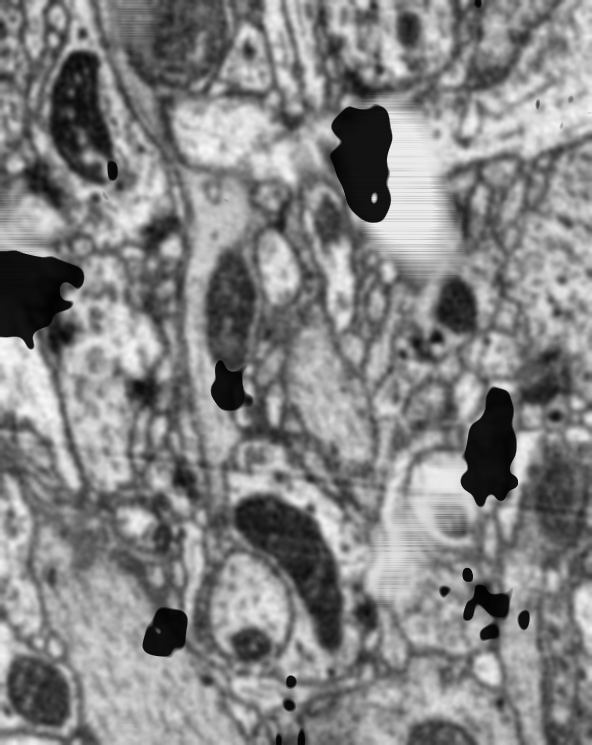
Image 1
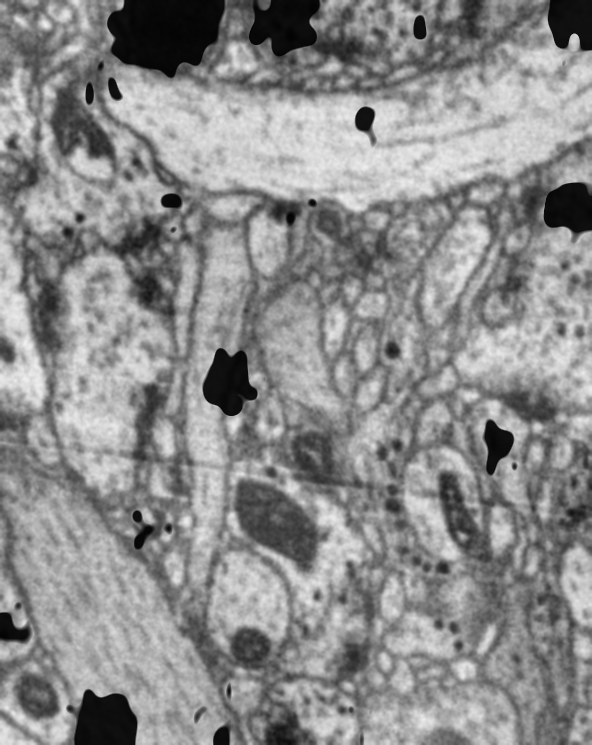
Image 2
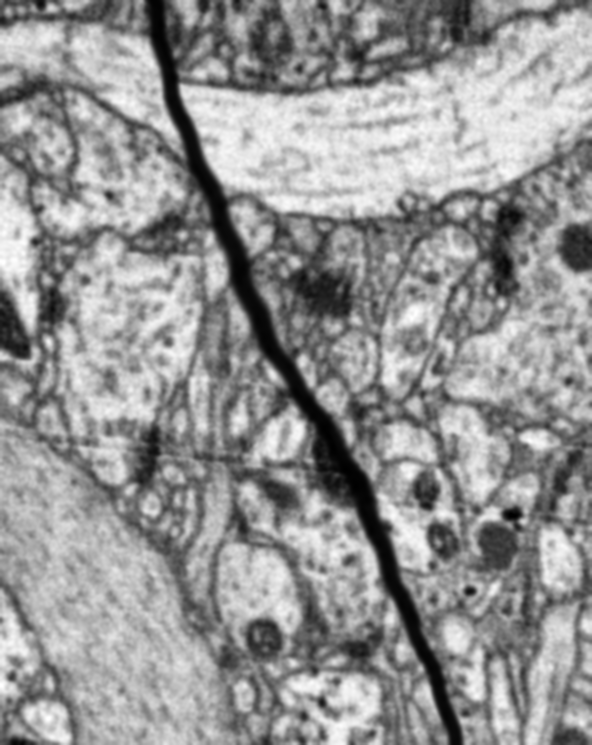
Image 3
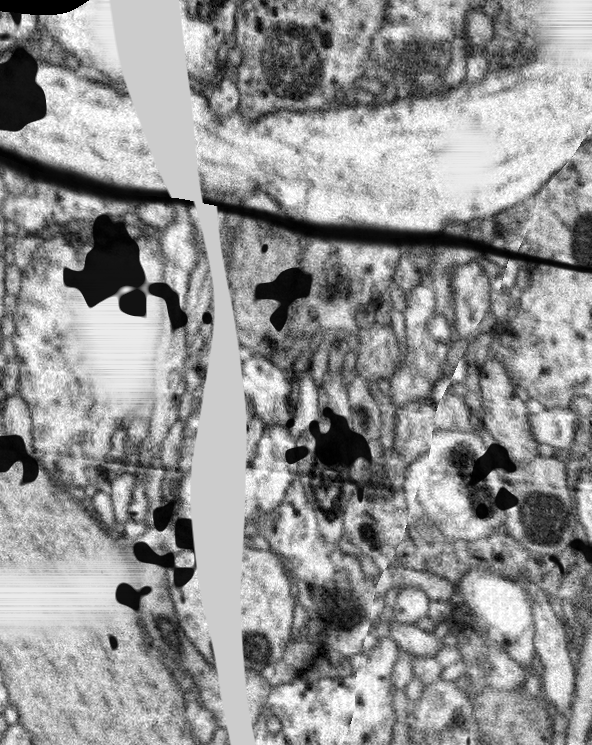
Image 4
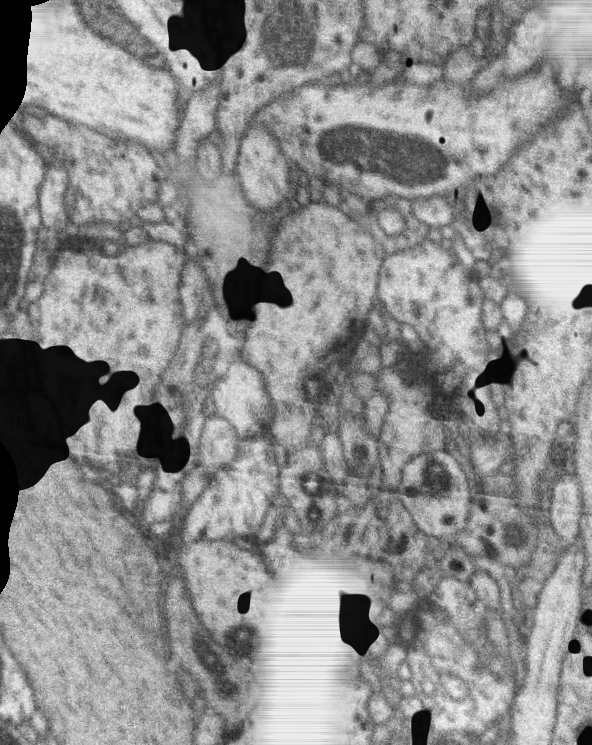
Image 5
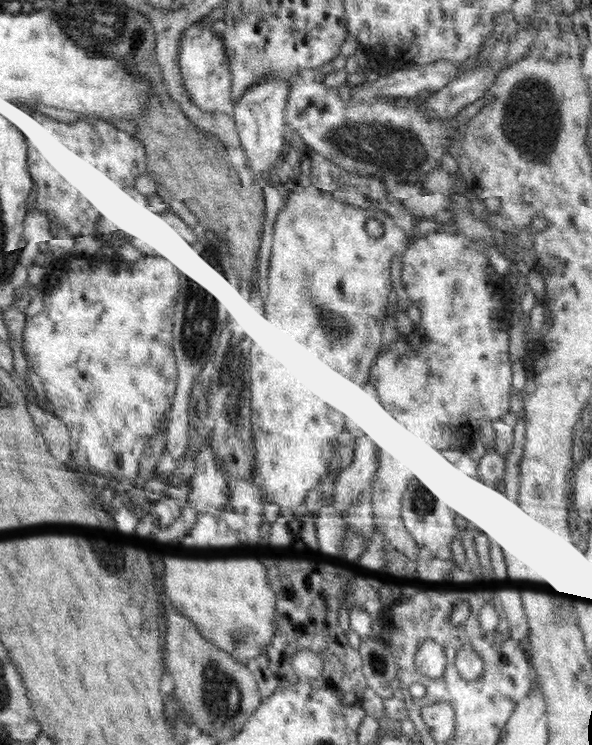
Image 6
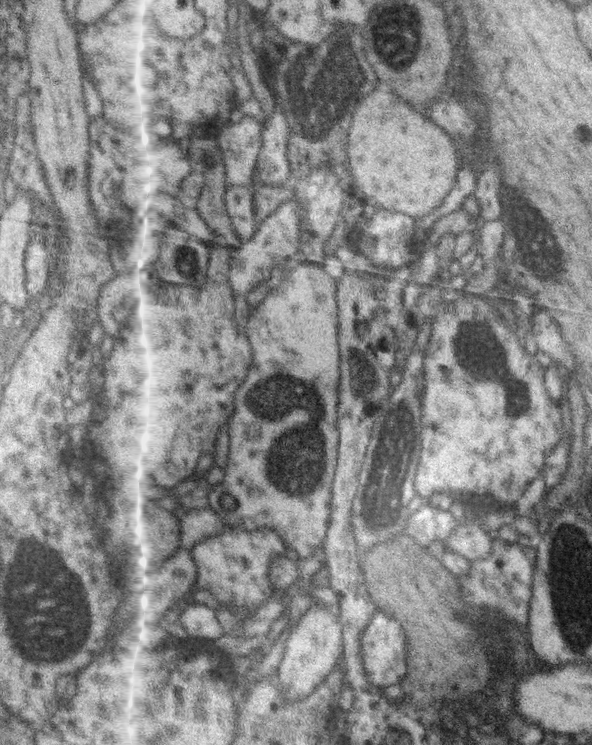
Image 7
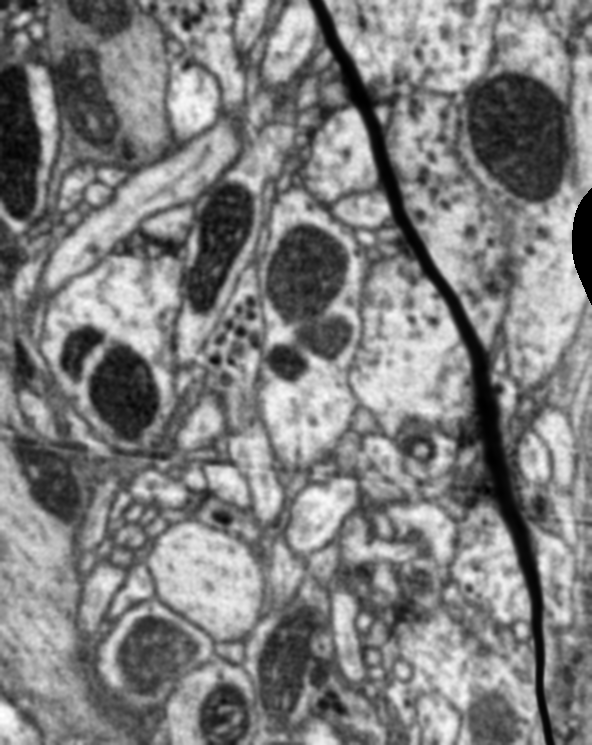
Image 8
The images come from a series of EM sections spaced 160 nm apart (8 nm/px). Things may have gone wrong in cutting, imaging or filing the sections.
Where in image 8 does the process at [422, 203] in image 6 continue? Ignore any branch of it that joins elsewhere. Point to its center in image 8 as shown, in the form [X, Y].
[370, 209]

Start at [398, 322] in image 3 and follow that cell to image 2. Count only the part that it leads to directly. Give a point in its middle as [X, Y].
[457, 255]

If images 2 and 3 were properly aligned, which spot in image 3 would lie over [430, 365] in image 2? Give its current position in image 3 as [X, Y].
[412, 372]

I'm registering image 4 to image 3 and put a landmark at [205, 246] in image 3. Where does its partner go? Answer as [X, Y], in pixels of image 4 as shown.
[167, 254]

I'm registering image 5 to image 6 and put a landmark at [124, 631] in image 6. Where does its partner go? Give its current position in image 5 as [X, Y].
[121, 635]

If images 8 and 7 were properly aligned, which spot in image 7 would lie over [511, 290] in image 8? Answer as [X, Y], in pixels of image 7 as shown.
[61, 452]

